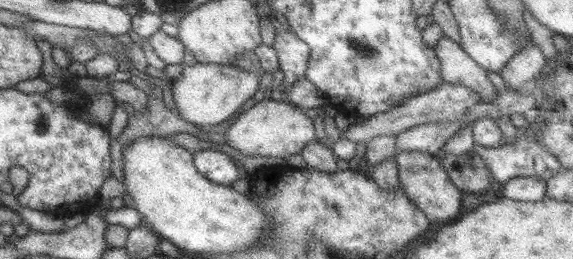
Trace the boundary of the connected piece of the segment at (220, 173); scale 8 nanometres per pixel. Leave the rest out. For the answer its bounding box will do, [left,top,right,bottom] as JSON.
[195,151,240,186]

